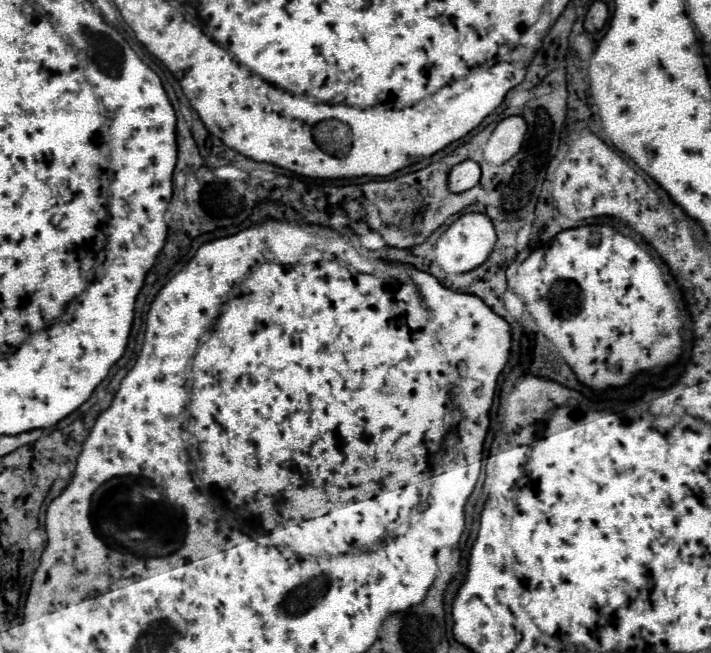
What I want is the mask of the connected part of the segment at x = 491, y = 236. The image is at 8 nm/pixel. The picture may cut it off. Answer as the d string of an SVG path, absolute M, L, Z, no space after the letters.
M468 212L468 214L462 214L454 224L450 224L448 230L438 238L436 260L442 266L442 270L448 274L470 272L488 258L488 254L494 248L494 242L496 242L496 230L492 226L492 220L486 214Z

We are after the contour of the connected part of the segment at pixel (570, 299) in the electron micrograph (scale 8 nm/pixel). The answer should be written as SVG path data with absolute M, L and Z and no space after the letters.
M586 224L586 226L578 226L578 228L572 228L562 230L560 234L554 236L554 240L546 246L546 248L540 248L540 250L534 250L524 262L522 266L518 268L518 280L516 280L516 286L514 286L514 292L524 300L526 304L526 310L534 316L536 324L540 326L540 330L544 332L544 336L556 346L556 350L560 352L560 356L568 362L568 366L572 368L572 372L576 374L576 378L592 388L594 392L602 392L606 390L608 386L610 388L620 388L620 386L626 386L630 384L638 372L650 372L650 374L660 374L664 368L672 366L680 354L682 354L682 346L684 346L684 338L680 334L680 330L683 328L683 323L678 312L676 302L674 302L673 293L666 284L664 276L662 276L662 264L653 259L649 254L646 245L634 240L631 236L624 236L620 232L616 232L614 228L610 226L604 226L604 224Z

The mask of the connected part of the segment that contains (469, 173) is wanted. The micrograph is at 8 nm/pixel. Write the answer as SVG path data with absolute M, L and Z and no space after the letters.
M464 160L450 170L448 188L452 192L464 192L476 186L478 182L480 182L480 164L474 160Z

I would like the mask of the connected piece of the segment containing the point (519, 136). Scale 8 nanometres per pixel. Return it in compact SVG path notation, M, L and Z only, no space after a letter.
M508 116L502 122L498 122L498 126L494 128L484 148L486 162L498 166L510 160L520 150L526 130L528 130L528 124L524 124L522 116Z

